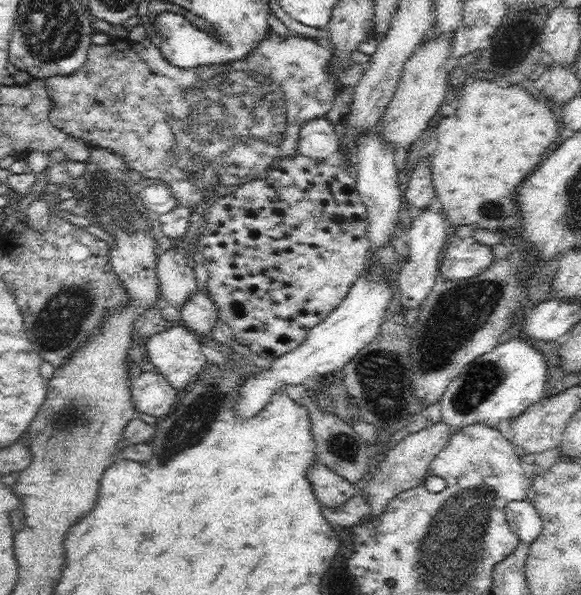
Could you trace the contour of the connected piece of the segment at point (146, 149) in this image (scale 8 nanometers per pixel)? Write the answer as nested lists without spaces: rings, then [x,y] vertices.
[[[270,30],[258,47],[255,47],[244,59],[218,65],[180,68],[168,63],[160,52],[160,48],[156,47],[147,35],[142,41],[114,36],[106,45],[92,44],[88,49],[84,65],[74,73],[70,75],[56,74],[44,79],[49,98],[53,103],[52,109],[49,111],[49,119],[54,127],[60,128],[69,136],[86,142],[90,149],[110,150],[116,153],[116,156],[120,156],[130,166],[130,170],[139,171],[147,179],[164,181],[170,185],[179,205],[188,207],[190,210],[198,210],[198,205],[204,204],[206,207],[210,207],[218,198],[230,195],[238,189],[238,186],[244,186],[244,183],[265,179],[269,171],[272,171],[282,159],[285,159],[284,156],[292,158],[297,155],[300,127],[310,119],[325,117],[332,109],[338,86],[338,77],[329,71],[332,58],[333,50],[328,45],[322,46],[316,40],[303,36],[281,37]]]

